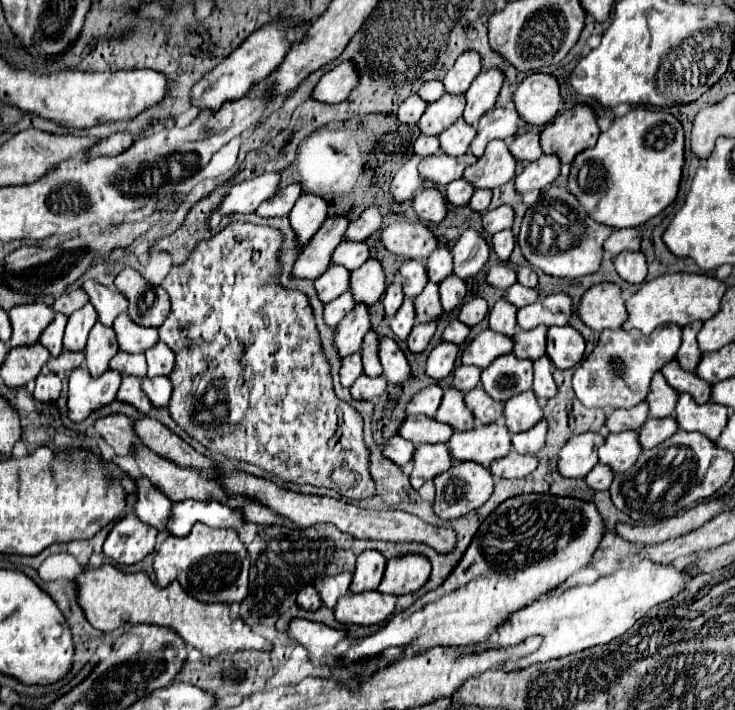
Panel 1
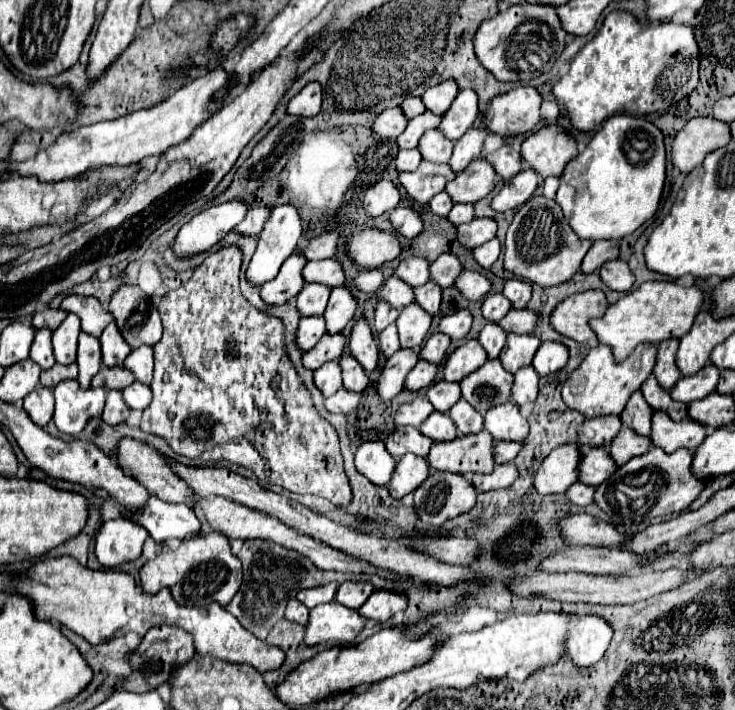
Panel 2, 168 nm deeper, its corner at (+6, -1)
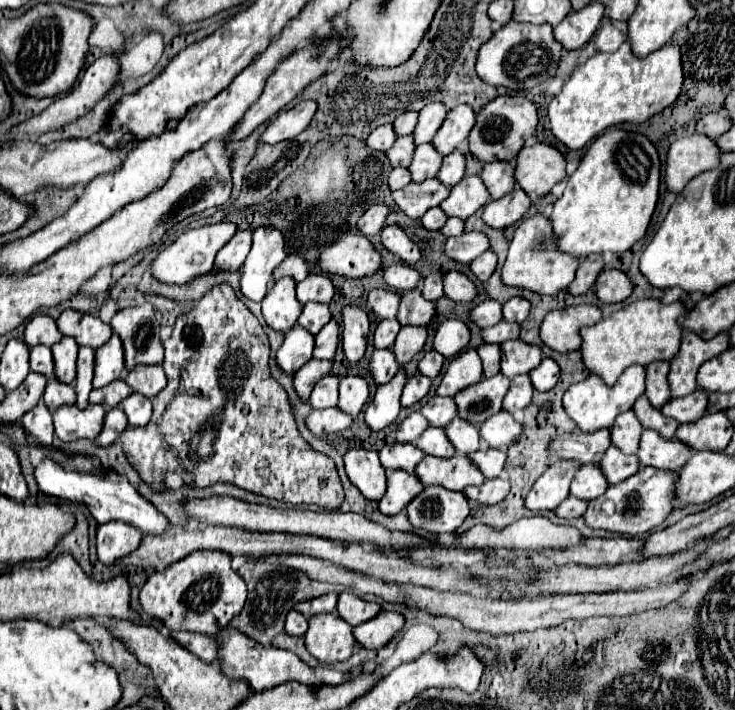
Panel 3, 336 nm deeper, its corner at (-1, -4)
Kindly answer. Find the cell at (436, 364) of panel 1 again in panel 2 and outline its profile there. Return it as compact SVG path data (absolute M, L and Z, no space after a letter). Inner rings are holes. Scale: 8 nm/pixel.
M420 360L420 362L408 372L408 376L406 376L406 380L404 380L404 388L410 390L410 392L418 392L418 390L422 390L422 388L428 388L428 386L432 384L436 372L438 372L438 366L436 366L436 364L430 364L430 362Z

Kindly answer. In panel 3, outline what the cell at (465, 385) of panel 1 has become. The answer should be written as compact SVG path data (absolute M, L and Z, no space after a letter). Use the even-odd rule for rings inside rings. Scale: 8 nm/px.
M433 395L433 397L421 407L421 413L427 417L429 425L433 425L433 427L445 427L445 425L449 425L449 421L453 421L453 417L457 415L457 403L453 401L453 397Z

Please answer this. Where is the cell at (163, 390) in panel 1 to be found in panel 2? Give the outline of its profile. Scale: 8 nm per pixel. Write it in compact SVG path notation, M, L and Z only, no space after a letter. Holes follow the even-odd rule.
M132 382L126 390L122 390L122 396L124 396L124 402L130 410L144 410L152 398L150 388L140 382Z

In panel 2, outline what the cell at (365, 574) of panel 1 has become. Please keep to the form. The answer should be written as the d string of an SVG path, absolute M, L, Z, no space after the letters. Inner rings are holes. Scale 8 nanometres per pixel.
M344 582L336 592L336 600L346 608L358 610L372 592L374 588L370 582Z

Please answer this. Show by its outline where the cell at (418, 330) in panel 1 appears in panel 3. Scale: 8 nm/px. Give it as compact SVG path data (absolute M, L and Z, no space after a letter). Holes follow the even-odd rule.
M399 367L393 381L387 381L377 387L373 401L367 405L367 411L365 411L365 423L373 431L381 431L397 419L397 415L401 411L399 399L401 399L405 381L407 381L407 371L403 367Z

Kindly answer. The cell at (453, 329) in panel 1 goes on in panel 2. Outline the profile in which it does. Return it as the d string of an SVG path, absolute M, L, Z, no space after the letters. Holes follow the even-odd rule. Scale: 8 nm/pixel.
M432 334L424 346L418 350L418 360L426 360L426 362L434 362L434 364L440 364L442 358L446 356L448 352L448 346L450 346L450 338L446 334Z

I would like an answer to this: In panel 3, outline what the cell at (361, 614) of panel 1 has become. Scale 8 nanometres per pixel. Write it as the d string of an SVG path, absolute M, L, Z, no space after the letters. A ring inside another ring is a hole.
M319 613L309 619L305 647L317 661L345 661L351 657L355 645L357 641L353 637L353 627L349 627L349 623L337 613Z

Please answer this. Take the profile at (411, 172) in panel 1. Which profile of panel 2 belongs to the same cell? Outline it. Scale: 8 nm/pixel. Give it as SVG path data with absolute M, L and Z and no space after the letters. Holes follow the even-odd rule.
M382 180L382 182L374 184L372 188L368 188L368 192L364 196L364 202L362 202L364 212L370 218L378 218L380 214L394 210L398 204L400 204L400 192L388 180Z

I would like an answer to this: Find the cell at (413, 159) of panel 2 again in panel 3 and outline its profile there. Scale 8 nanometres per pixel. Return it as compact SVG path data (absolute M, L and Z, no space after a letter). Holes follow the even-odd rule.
M395 167L389 175L389 187L395 191L395 189L401 189L405 185L411 183L411 171L409 167Z

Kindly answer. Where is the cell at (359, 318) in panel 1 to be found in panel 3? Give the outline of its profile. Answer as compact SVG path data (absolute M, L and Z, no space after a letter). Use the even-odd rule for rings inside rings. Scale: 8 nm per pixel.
M311 359L307 361L299 371L295 371L295 389L299 393L301 399L309 399L315 383L331 373L331 367L333 367L333 361L321 361L321 359Z

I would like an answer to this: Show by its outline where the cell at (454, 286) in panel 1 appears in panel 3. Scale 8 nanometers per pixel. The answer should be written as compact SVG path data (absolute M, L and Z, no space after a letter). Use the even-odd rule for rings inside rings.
M419 289L403 295L397 319L401 325L427 325L435 315L435 303L425 299Z

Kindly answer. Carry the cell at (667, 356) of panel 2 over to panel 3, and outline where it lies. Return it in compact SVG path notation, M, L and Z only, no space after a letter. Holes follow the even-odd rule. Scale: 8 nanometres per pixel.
M653 361L647 365L647 389L645 395L653 405L663 407L665 401L671 399L671 389L669 389L669 361Z

